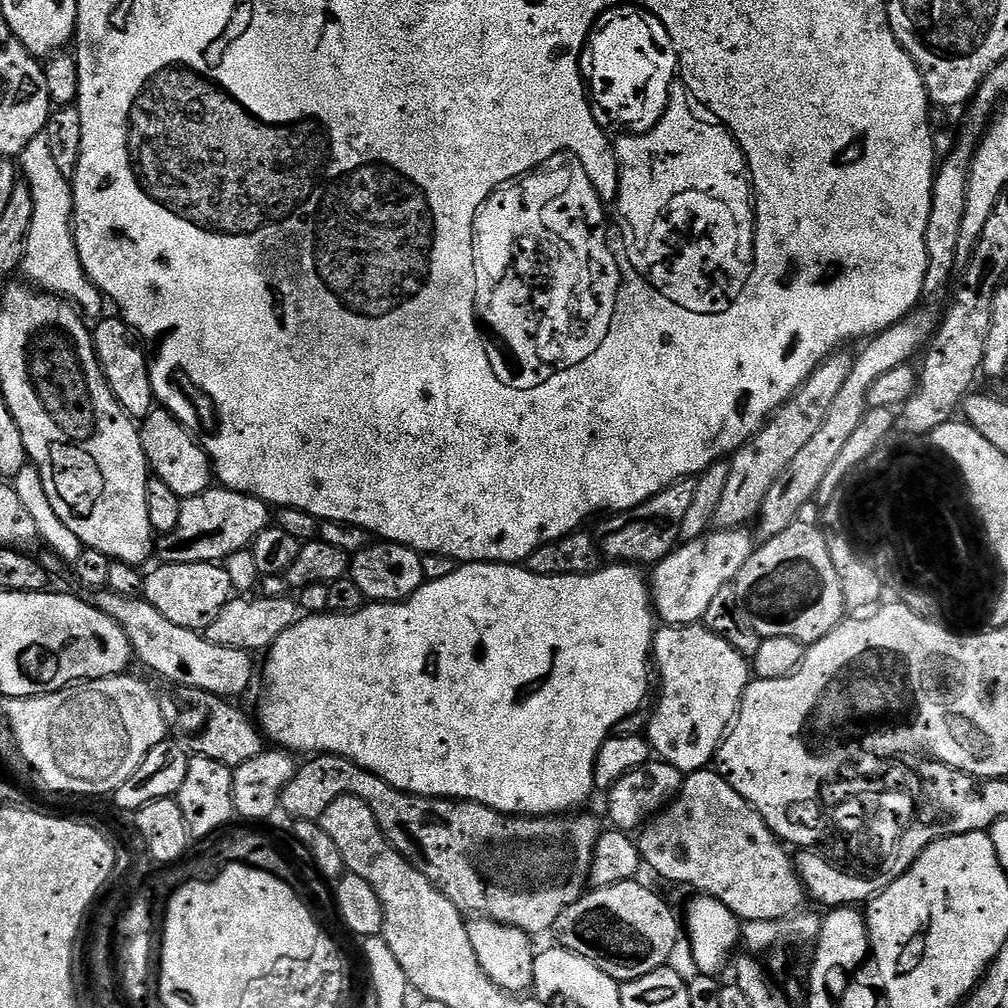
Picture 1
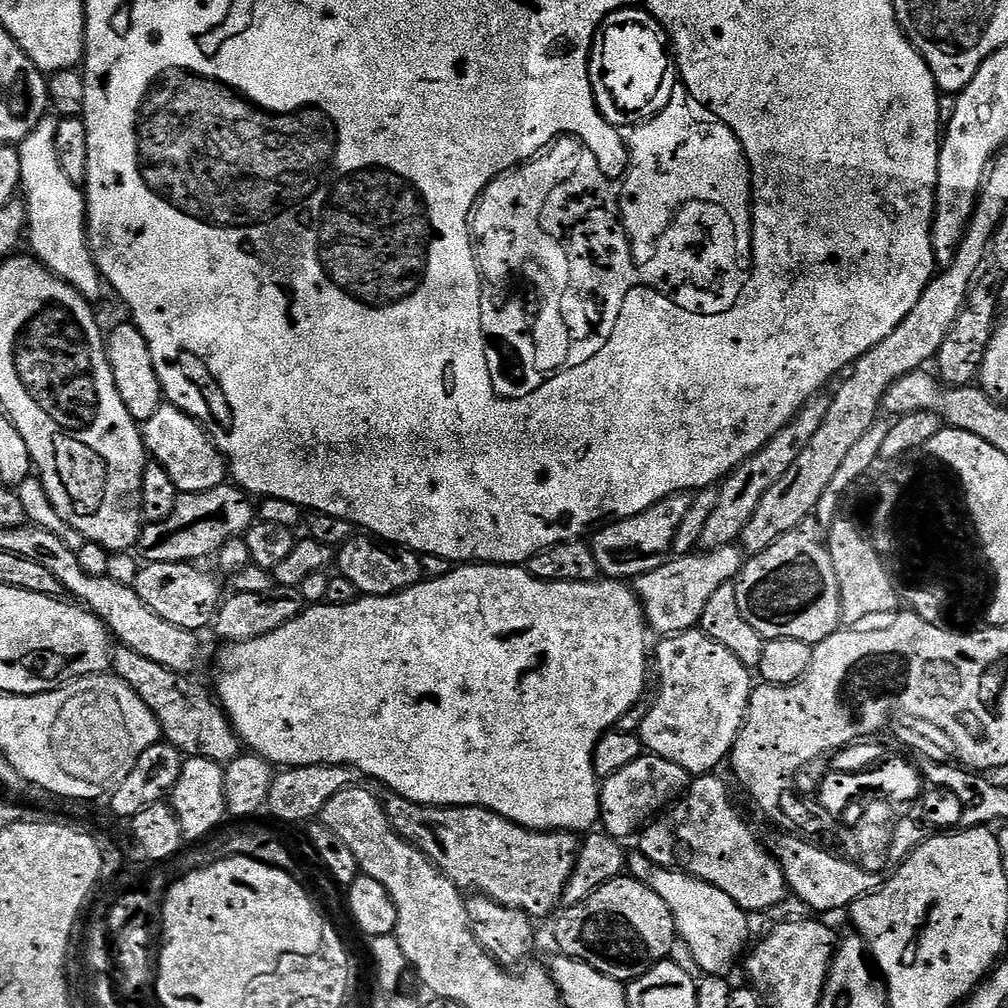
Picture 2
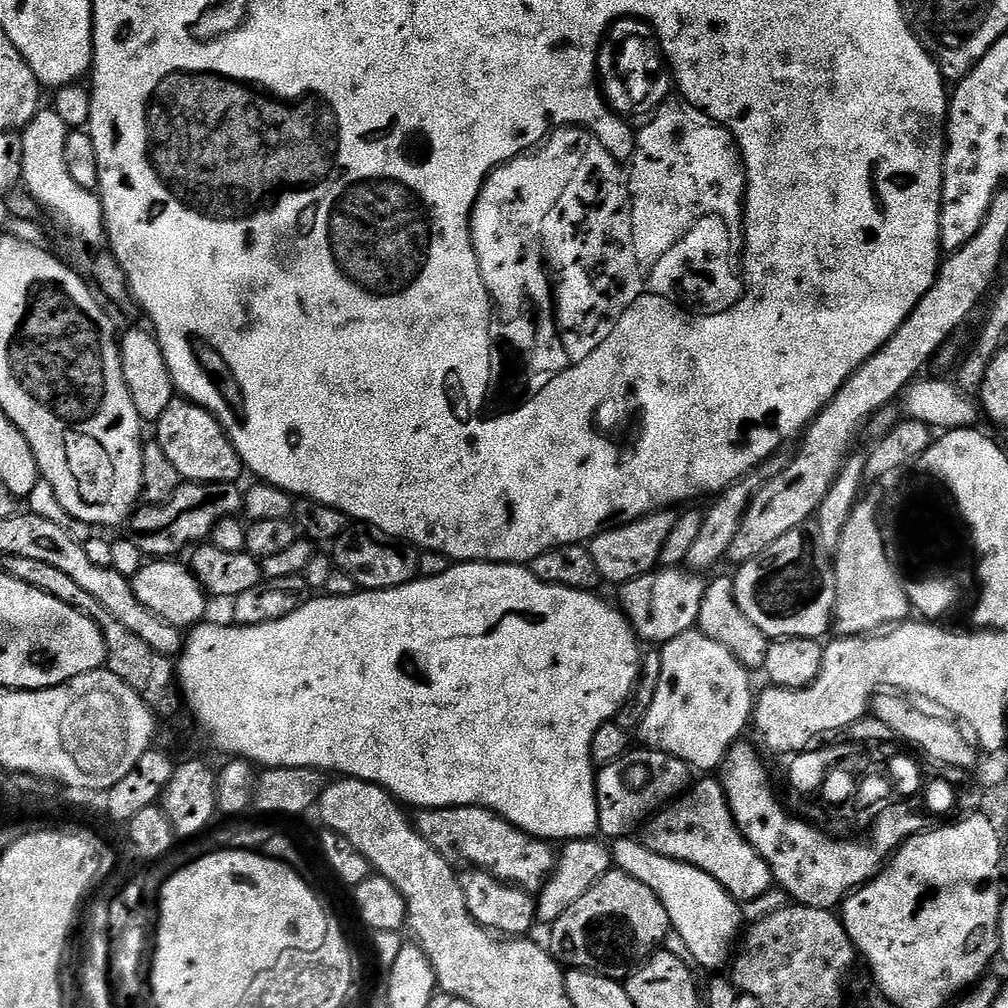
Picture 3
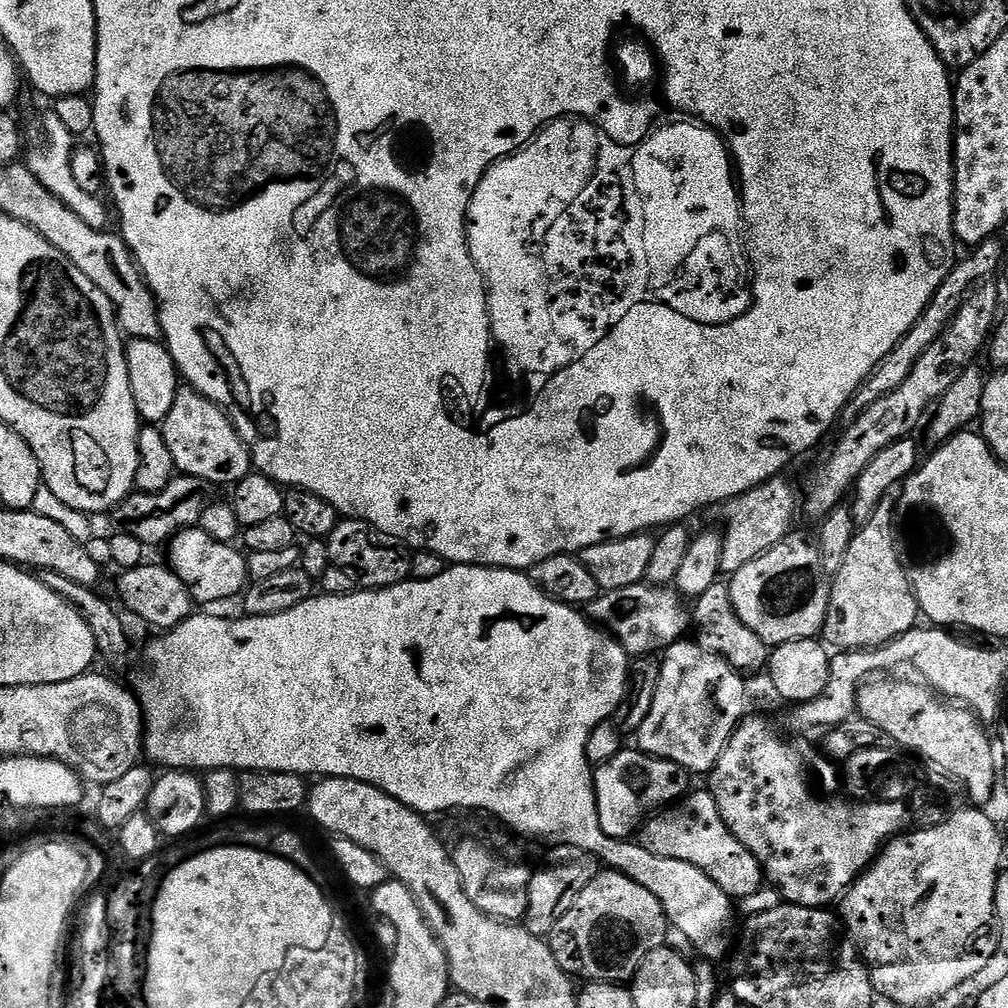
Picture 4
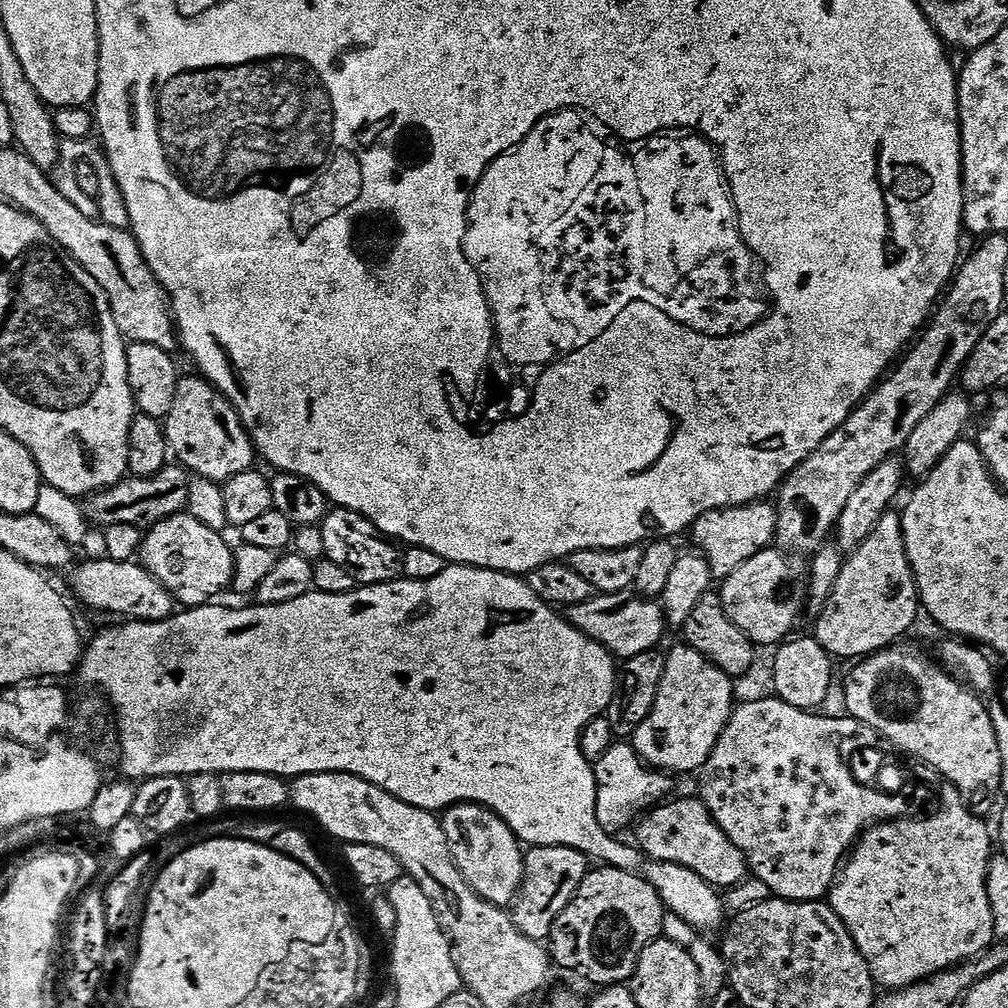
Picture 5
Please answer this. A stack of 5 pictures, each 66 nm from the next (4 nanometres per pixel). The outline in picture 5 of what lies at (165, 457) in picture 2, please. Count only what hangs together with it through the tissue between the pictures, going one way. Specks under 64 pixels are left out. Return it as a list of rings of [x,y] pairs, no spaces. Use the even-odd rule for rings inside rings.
[[[199,374],[181,375],[174,394],[174,406],[163,421],[171,455],[193,477],[226,482],[238,474],[249,471],[257,463],[258,453],[252,437],[244,428],[244,420],[231,400]]]

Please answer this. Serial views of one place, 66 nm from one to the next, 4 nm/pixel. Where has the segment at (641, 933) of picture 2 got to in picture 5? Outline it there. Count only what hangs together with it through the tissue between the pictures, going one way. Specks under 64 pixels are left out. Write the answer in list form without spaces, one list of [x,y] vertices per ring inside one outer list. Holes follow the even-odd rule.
[[[607,866],[593,867],[582,878],[572,901],[558,914],[550,937],[550,955],[557,969],[565,968],[595,986],[624,986],[636,973],[638,958],[650,942],[661,939],[666,909],[658,890],[643,875]]]

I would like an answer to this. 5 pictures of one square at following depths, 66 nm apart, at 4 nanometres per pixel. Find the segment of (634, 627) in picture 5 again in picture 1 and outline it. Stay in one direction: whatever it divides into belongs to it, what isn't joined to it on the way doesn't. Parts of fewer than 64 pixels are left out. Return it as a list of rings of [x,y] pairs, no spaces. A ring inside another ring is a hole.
[[[747,527],[710,530],[702,538],[685,540],[650,572],[650,595],[655,615],[665,625],[699,624],[722,586],[733,583],[754,551],[754,536]]]

